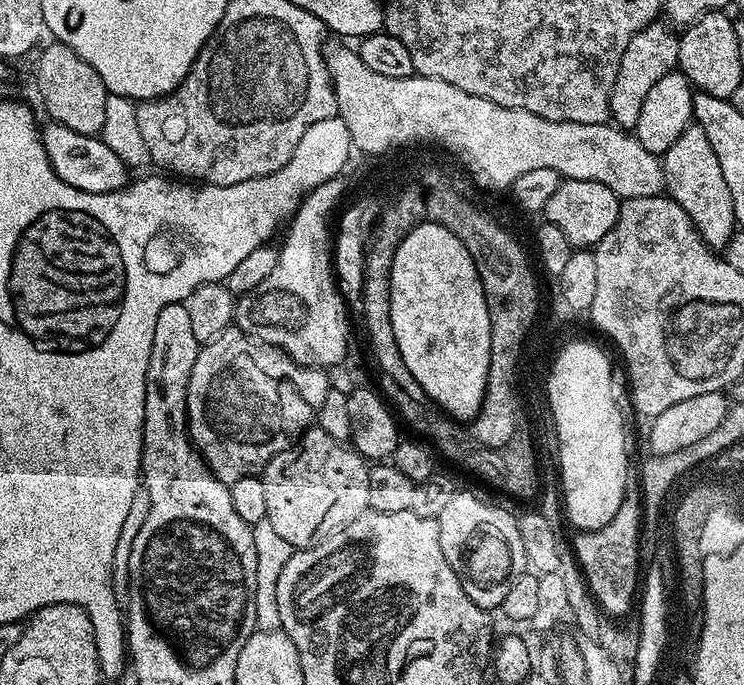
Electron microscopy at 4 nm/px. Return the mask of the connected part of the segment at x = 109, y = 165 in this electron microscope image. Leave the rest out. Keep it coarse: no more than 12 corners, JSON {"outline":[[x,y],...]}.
{"outline":[[47,123],[41,140],[62,182],[87,193],[127,187],[101,137]]}

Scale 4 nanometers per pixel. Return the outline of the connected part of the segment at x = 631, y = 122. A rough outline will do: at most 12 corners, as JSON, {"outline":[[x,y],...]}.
{"outline":[[650,23],[630,38],[610,120],[635,129],[658,78],[677,71],[679,35]]}

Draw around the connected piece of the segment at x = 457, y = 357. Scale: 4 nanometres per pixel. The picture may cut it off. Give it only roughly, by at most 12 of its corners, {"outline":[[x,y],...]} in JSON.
{"outline":[[446,226],[400,240],[395,341],[460,422],[488,389],[489,303]]}

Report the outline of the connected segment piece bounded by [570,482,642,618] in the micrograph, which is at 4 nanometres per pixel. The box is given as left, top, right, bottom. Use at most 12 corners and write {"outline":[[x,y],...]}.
{"outline":[[642,493],[570,548],[609,617],[633,611],[642,584]]}

